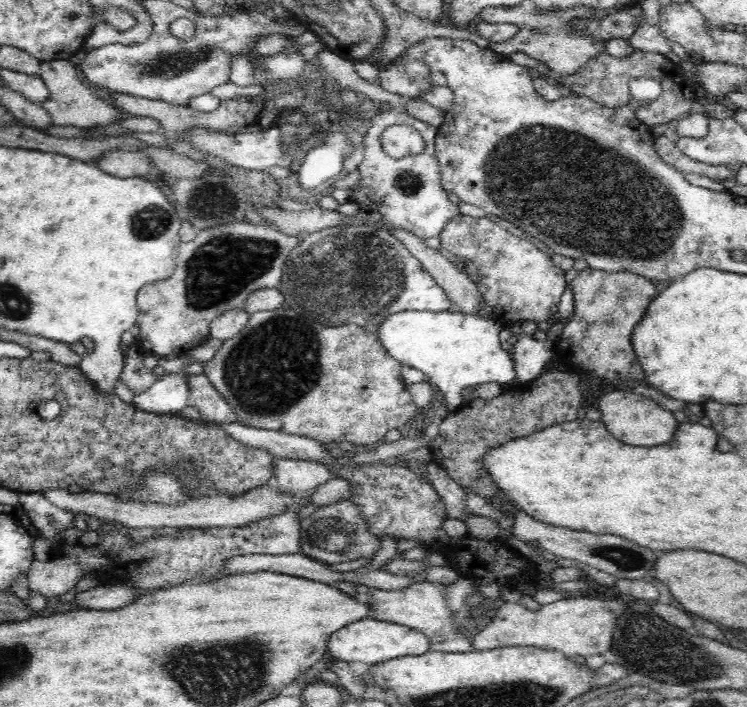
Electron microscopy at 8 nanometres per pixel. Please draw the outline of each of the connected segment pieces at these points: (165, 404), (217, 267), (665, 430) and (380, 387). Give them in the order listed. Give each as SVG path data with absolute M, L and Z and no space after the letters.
M186 373L165 374L146 392L134 396L132 405L150 413L170 414L182 410L190 397Z
M232 220L228 224L218 224L202 228L195 238L180 245L177 268L172 278L148 284L137 295L139 316L137 324L140 334L134 344L145 354L158 358L184 356L188 350L203 344L209 336L212 320L229 310L241 308L252 292L264 288L277 288L284 273L284 266L293 248L302 237L288 236L268 224L252 224L247 220Z
M632 392L604 394L598 401L597 409L600 411L602 423L606 425L606 429L614 435L614 438L637 447L651 447L672 440L672 434L679 424L672 416L672 412L660 408L650 398L632 394Z
M281 307L276 310L263 310L249 314L250 319L241 332L222 341L222 344L216 348L212 358L204 362L203 373L210 379L216 391L224 398L236 413L236 421L242 425L252 428L273 430L288 433L289 435L303 436L327 447L335 447L337 443L352 442L365 449L370 449L379 443L382 443L384 436L390 430L400 430L402 426L406 426L411 419L414 419L421 410L413 402L411 395L408 393L407 384L401 378L402 363L392 358L384 345L378 339L375 331L366 330L357 325L341 325L340 327L331 327L330 325L322 325L294 310Z

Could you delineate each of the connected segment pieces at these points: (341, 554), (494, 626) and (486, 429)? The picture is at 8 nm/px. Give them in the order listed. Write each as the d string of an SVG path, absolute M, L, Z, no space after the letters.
M352 500L316 508L310 516L300 521L300 527L299 552L323 563L338 564L357 558L371 559L381 549L381 538L370 533L369 524Z
M565 594L563 599L542 605L537 610L506 602L484 630L473 632L471 641L478 652L504 647L534 647L560 651L570 661L576 656L585 659L594 655L610 657L616 616L623 613L626 600L625 597L599 600Z
M558 370L540 375L536 380L518 383L496 398L463 400L456 410L449 411L440 425L439 436L429 443L434 460L466 492L498 500L500 489L489 475L484 457L487 452L511 440L518 440L555 424L576 420L582 406L581 375Z

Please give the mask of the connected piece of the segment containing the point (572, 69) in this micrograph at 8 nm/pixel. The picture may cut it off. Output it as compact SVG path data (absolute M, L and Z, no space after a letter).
M521 5L515 7L495 6L483 8L477 17L477 21L487 23L517 24L521 29L510 40L501 43L492 43L489 47L494 52L510 57L512 52L525 52L528 56L542 62L550 74L557 73L560 76L576 74L589 59L605 52L601 39L592 36L580 36L572 33L566 22L572 18L592 18L595 9L576 7L565 11L550 11L549 13L536 13L536 11L524 11Z

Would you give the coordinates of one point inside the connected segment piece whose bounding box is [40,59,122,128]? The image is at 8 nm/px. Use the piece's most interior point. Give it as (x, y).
(70, 103)

